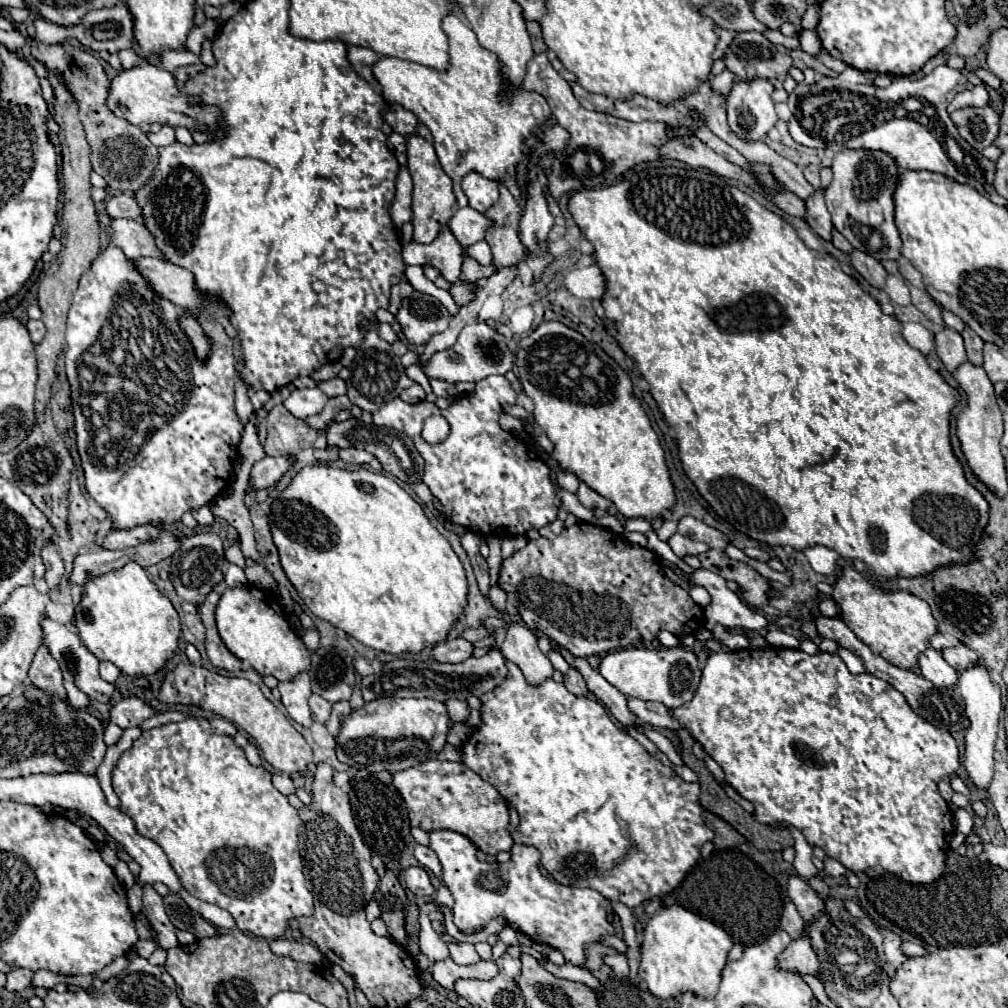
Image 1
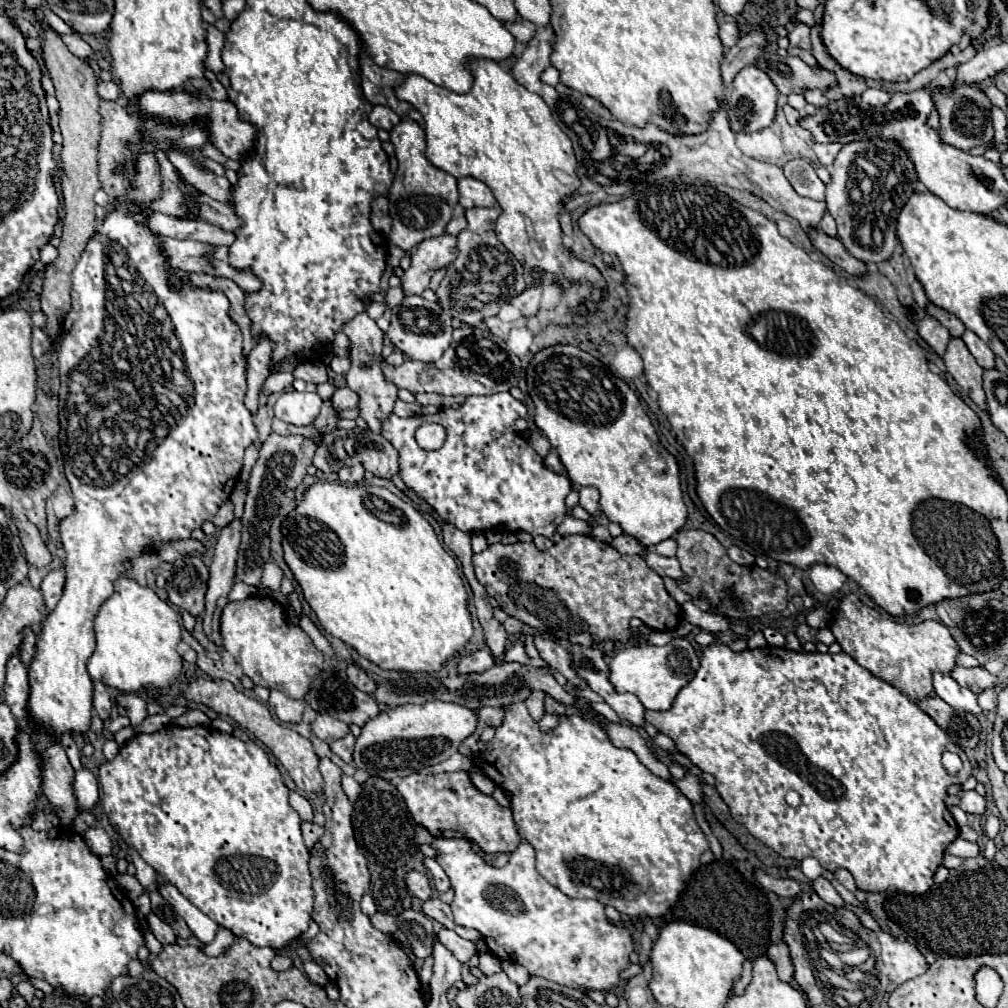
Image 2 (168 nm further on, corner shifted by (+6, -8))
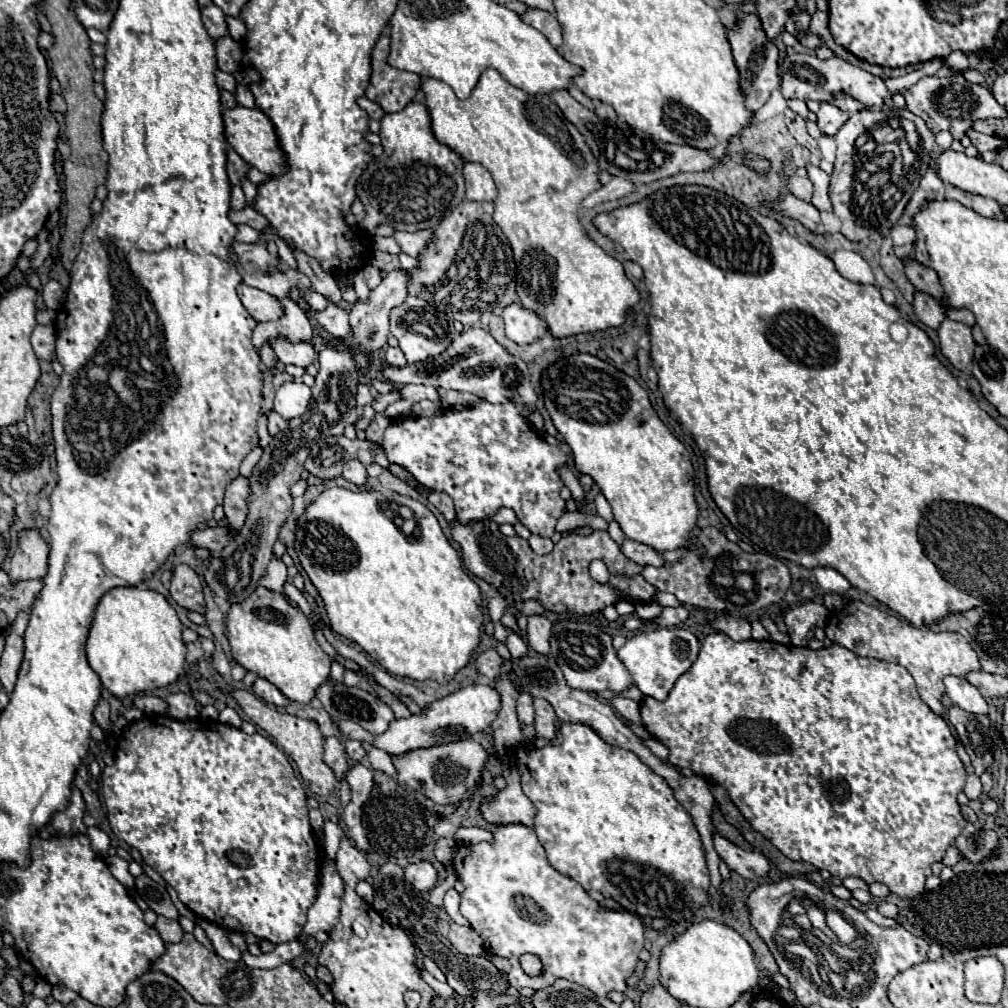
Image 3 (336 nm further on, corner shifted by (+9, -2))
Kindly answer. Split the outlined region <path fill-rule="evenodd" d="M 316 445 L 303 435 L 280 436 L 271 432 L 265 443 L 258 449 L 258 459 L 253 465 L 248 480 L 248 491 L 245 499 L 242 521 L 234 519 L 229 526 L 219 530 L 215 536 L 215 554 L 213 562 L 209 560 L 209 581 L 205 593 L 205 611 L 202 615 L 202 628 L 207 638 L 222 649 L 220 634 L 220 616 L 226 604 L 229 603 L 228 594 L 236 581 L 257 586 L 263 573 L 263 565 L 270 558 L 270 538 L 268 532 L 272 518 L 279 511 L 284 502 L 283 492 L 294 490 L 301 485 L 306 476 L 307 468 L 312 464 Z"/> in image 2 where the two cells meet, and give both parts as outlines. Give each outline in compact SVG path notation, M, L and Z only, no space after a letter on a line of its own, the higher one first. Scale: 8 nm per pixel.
M271 432L265 443L258 449L258 459L253 465L248 480L248 491L242 516L242 539L238 550L236 581L257 586L263 573L263 565L270 558L270 538L268 532L272 518L284 502L283 492L294 490L301 485L306 476L307 468L312 464L316 445L303 435L280 436Z
M234 519L229 526L225 526L219 530L219 534L215 536L215 554L213 554L213 562L209 560L209 581L207 592L205 593L205 611L202 615L202 628L207 638L211 642L215 643L219 649L222 649L222 638L220 634L220 616L222 610L226 604L229 603L228 594L232 589L232 586L236 582L236 564L238 560L238 550L240 548L240 542L242 539L242 523L237 519Z

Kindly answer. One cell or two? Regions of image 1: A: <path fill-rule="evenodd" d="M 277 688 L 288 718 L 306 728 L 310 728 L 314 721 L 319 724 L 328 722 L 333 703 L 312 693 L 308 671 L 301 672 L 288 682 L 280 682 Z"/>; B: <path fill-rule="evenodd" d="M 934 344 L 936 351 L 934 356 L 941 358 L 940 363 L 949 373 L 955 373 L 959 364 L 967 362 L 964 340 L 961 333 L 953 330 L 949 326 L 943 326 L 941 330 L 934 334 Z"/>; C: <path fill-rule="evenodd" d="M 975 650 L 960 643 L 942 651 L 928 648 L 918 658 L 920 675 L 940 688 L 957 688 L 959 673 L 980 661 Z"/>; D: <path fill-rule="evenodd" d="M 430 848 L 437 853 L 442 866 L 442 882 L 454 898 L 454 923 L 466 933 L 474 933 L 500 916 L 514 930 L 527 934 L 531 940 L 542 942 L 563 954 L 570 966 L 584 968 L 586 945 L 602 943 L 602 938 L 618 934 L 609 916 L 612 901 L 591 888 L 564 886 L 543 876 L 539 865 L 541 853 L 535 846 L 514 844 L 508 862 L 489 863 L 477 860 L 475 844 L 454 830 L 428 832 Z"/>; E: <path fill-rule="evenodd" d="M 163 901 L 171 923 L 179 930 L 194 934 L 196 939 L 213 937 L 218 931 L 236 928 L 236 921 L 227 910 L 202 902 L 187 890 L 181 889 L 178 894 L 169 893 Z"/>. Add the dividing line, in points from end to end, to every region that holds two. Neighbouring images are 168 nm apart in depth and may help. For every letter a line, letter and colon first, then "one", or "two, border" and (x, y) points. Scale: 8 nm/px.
A: two, border (312, 693), (307, 698), (307, 702), (310, 716), (314, 720)
B: one
C: two, border (940, 651), (939, 653), (942, 657), (958, 673)
D: one
E: two, border (177, 895), (198, 913), (218, 930)

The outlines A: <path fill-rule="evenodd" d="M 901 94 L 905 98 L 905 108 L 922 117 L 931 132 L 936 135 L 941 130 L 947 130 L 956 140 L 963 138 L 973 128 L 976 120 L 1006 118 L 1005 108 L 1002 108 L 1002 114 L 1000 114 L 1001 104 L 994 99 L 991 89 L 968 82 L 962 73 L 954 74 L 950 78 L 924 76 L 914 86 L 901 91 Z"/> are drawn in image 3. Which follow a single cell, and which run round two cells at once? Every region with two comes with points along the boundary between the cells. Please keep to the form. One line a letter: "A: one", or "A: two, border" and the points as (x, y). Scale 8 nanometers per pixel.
A: one

